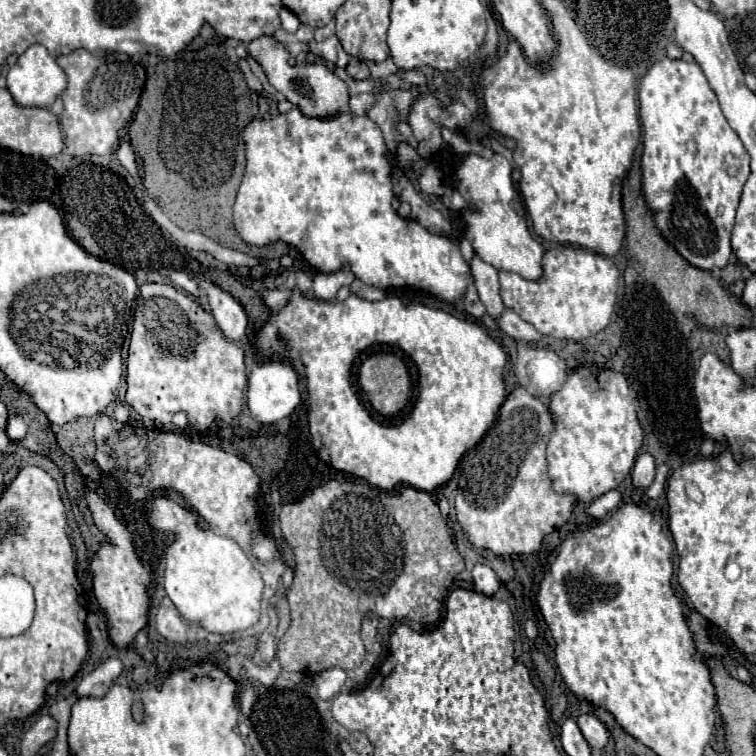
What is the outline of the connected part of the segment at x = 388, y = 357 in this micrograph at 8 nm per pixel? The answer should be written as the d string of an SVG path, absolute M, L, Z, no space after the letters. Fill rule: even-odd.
M391 353L369 357L359 369L359 385L375 411L383 415L399 413L411 391L409 373L403 361Z

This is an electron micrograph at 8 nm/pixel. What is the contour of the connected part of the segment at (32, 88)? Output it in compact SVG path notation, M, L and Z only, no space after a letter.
M39 43L31 45L7 73L7 89L19 107L51 107L55 99L67 89L67 75L57 61Z

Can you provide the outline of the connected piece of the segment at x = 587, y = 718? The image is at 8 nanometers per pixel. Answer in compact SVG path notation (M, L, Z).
M579 715L575 721L577 721L585 741L591 745L591 749L601 751L607 745L609 731L605 729L605 725L597 717L593 717L593 715Z

